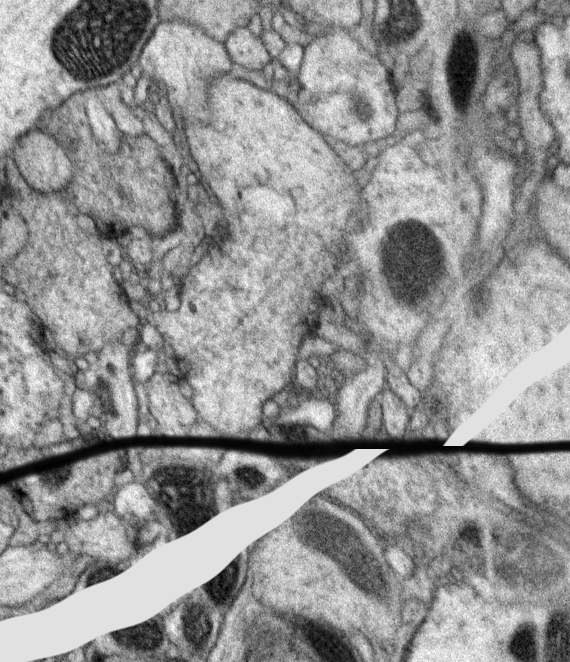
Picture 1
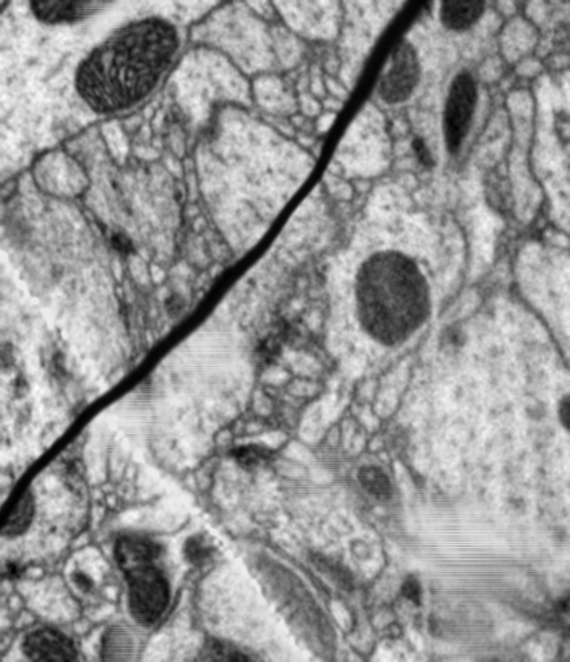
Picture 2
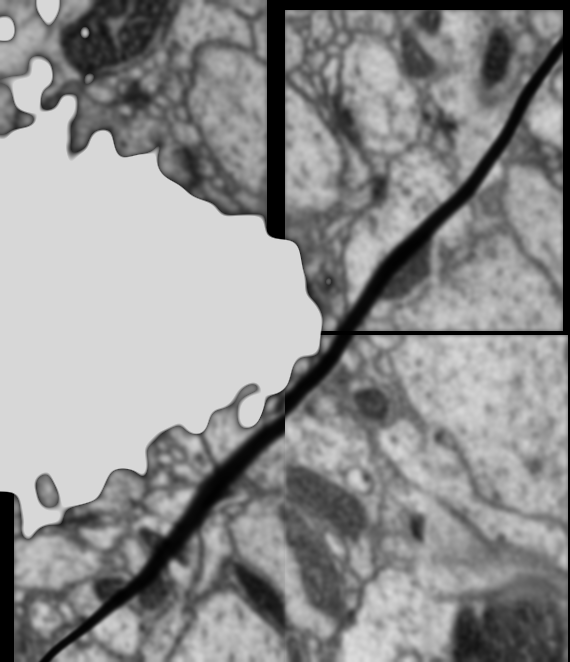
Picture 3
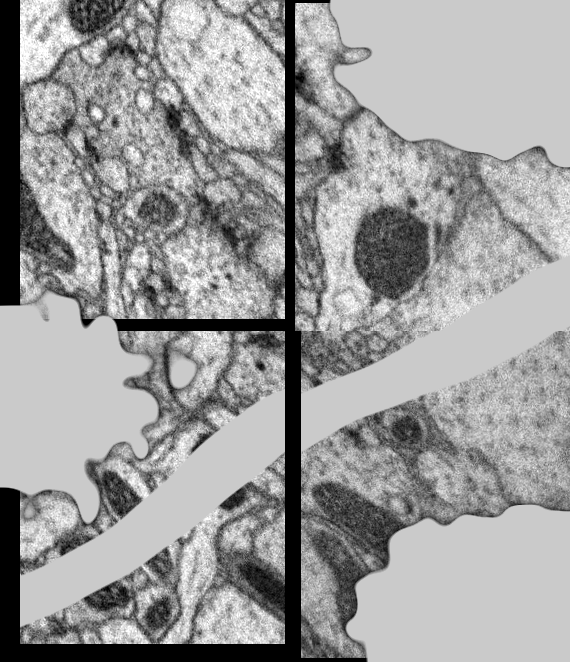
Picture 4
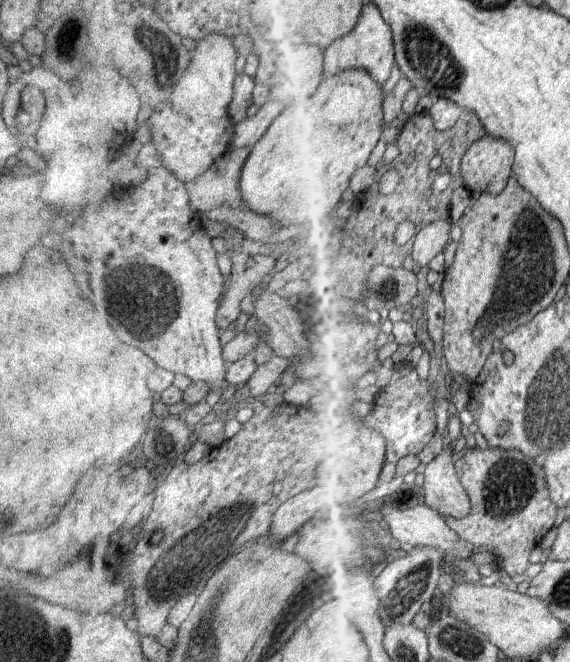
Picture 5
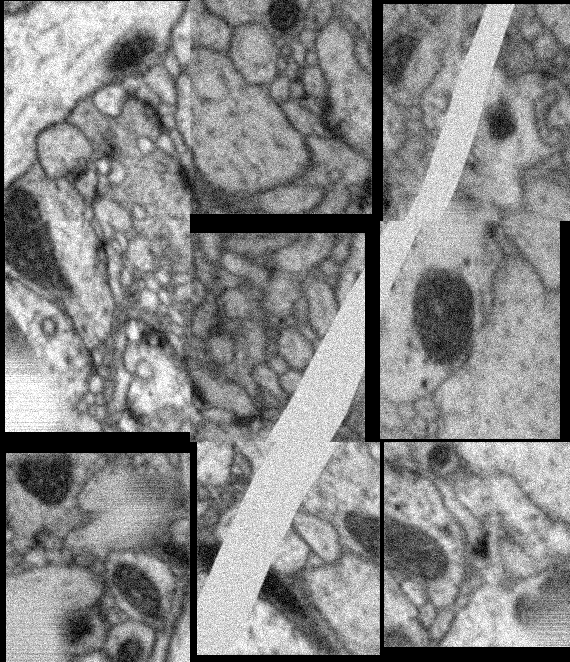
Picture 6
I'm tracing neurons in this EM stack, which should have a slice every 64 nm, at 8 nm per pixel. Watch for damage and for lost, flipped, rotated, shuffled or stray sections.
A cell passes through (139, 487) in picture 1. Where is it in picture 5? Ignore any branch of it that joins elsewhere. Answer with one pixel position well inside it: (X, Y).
(403, 584)

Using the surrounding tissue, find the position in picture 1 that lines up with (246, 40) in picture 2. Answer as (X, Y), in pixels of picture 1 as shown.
(216, 2)

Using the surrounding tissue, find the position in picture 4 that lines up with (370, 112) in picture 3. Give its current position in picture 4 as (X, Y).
(323, 72)

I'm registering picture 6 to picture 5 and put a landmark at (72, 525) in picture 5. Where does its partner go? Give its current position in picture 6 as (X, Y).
(521, 519)

